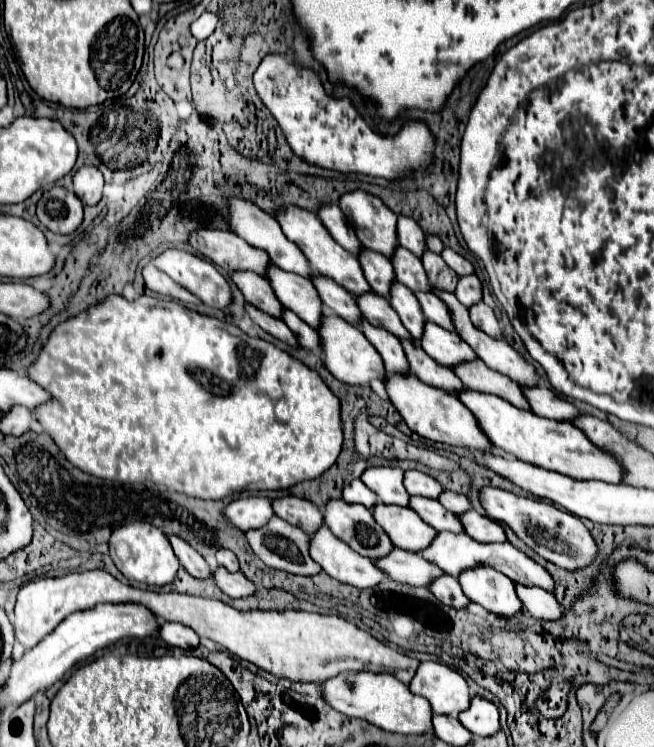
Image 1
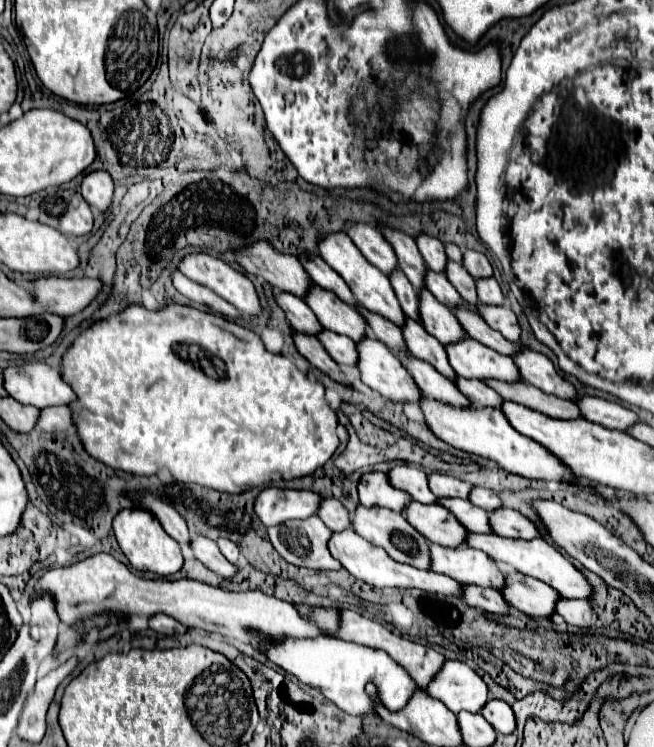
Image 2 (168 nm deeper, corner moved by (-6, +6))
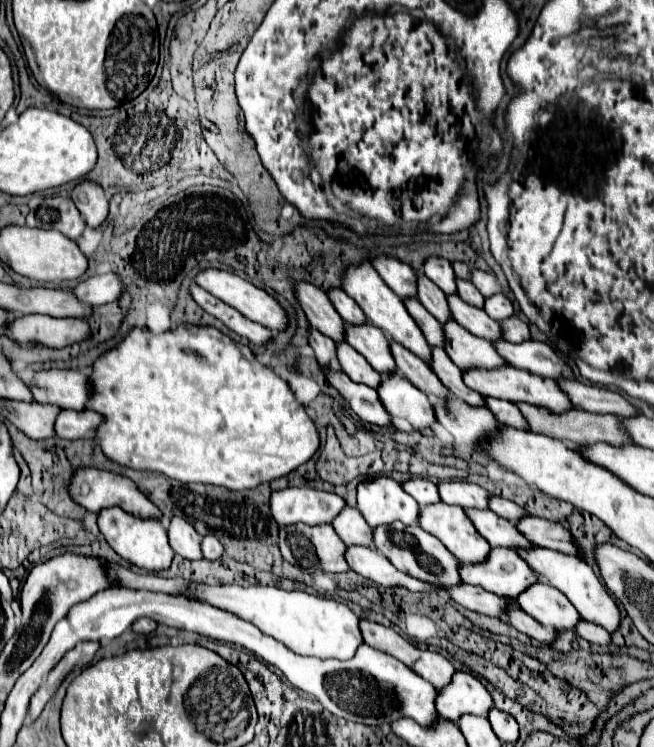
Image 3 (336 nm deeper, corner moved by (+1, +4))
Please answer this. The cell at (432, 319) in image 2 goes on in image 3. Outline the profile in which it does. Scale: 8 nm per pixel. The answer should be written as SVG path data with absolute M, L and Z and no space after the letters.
M450 321L444 325L444 333L448 337L446 353L452 357L452 361L462 369L498 369L508 365L502 355L494 349L490 341L484 341L464 327L460 327L456 321Z

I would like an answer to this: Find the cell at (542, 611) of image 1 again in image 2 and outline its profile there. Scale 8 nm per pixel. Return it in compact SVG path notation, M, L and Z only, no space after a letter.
M557 599L555 603L555 611L569 623L575 627L593 627L597 623L597 615L591 609L591 605L585 599Z

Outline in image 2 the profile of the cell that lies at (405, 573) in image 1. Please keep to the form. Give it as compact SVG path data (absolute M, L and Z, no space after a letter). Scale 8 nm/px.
M429 545L431 567L429 571L447 575L459 583L473 583L481 587L503 587L503 571L499 565L483 555L483 551L459 547L447 549L441 545Z

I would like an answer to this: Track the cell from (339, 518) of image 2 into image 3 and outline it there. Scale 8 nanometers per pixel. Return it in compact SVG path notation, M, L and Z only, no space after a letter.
M356 507L344 509L336 521L332 521L332 527L340 537L346 541L346 545L364 545L364 547L374 547L374 537L372 537L372 527L364 521L362 513Z

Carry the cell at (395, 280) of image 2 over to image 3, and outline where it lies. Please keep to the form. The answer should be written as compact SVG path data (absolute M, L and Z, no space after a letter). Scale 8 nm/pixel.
M416 299L416 301L404 301L404 303L406 303L406 309L412 313L414 321L420 325L420 329L422 329L424 337L428 339L428 343L430 343L432 347L444 349L446 337L444 337L444 327L440 325L440 321L436 321L436 319L424 309L424 305L422 305L418 299Z

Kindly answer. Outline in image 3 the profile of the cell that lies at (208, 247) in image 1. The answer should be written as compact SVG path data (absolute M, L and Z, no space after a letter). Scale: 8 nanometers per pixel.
M296 283L296 297L314 329L334 339L336 343L346 341L344 319L340 317L340 313L336 311L336 307L322 289L310 283Z

